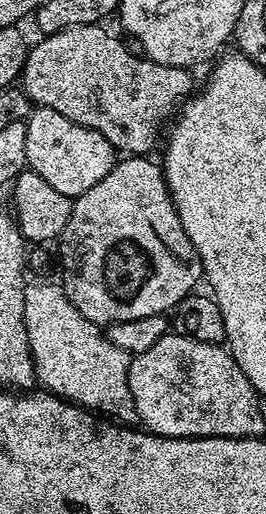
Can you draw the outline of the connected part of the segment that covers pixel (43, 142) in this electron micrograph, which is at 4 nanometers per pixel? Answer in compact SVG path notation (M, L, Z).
M35 107L26 120L26 129L29 171L40 174L40 178L60 190L60 194L71 198L84 194L84 190L92 190L92 186L114 168L116 150L106 141L104 134L72 122L64 118L64 114L56 114L56 110Z

